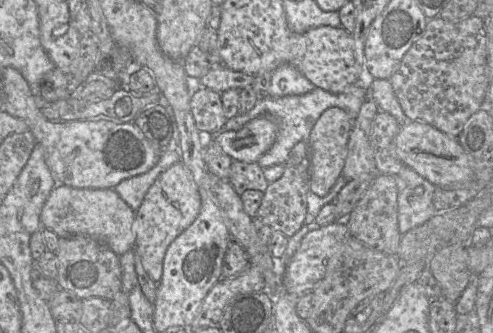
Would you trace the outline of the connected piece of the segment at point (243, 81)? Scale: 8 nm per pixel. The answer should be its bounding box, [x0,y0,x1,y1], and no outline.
[199,64,254,93]

